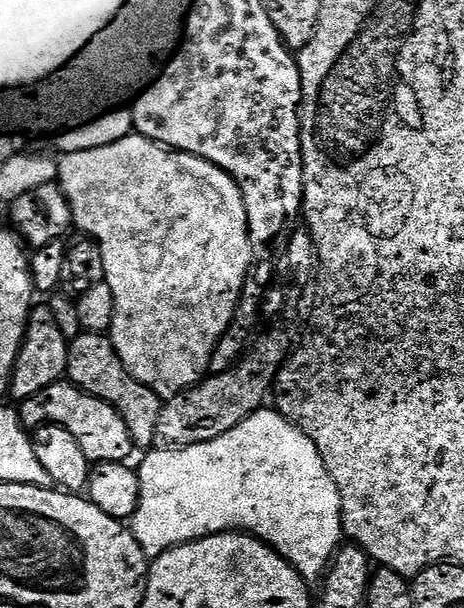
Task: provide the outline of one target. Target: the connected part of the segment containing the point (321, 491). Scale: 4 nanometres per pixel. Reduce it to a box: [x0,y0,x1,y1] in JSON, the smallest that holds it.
[129,407,345,583]

